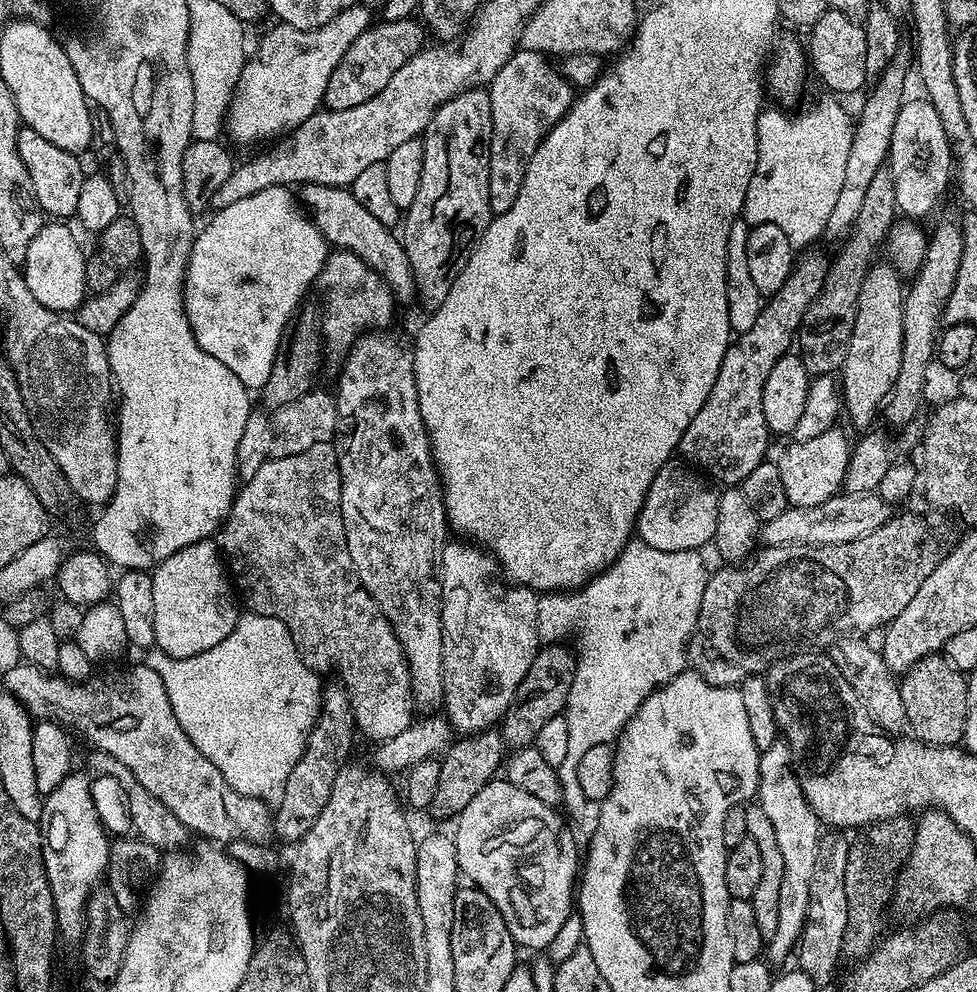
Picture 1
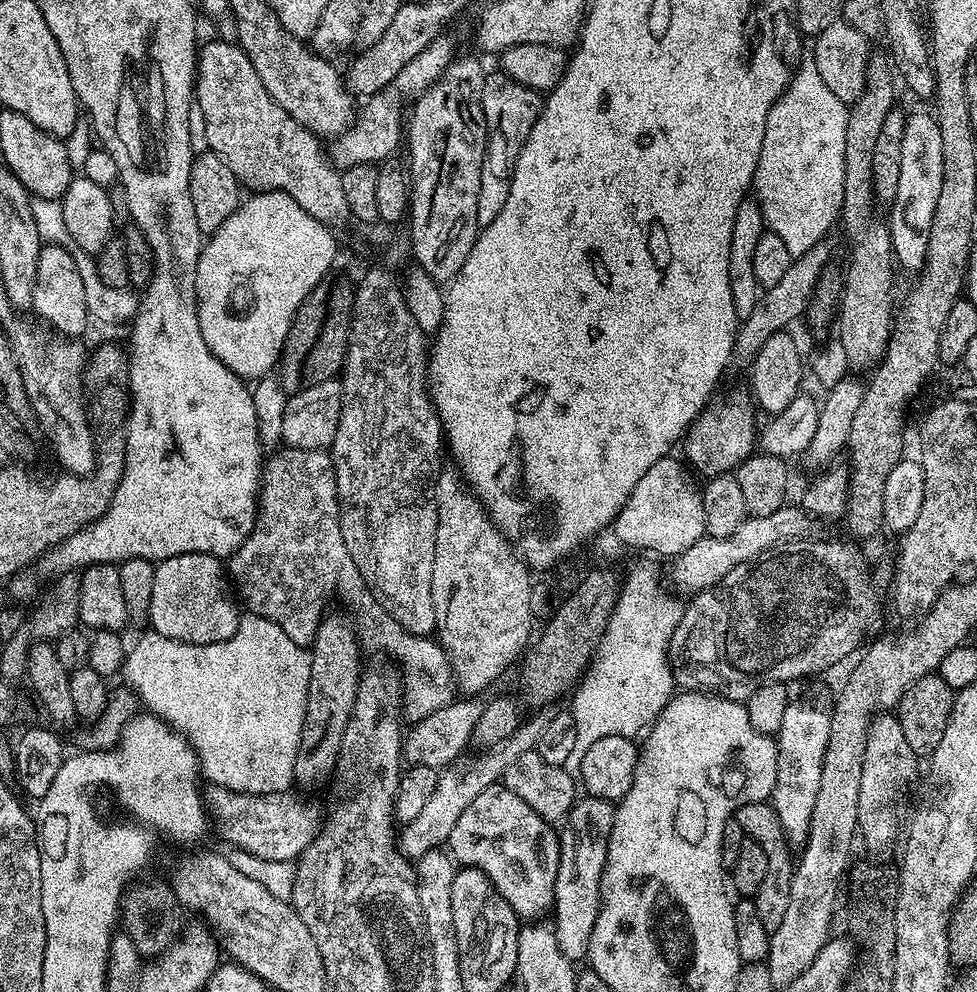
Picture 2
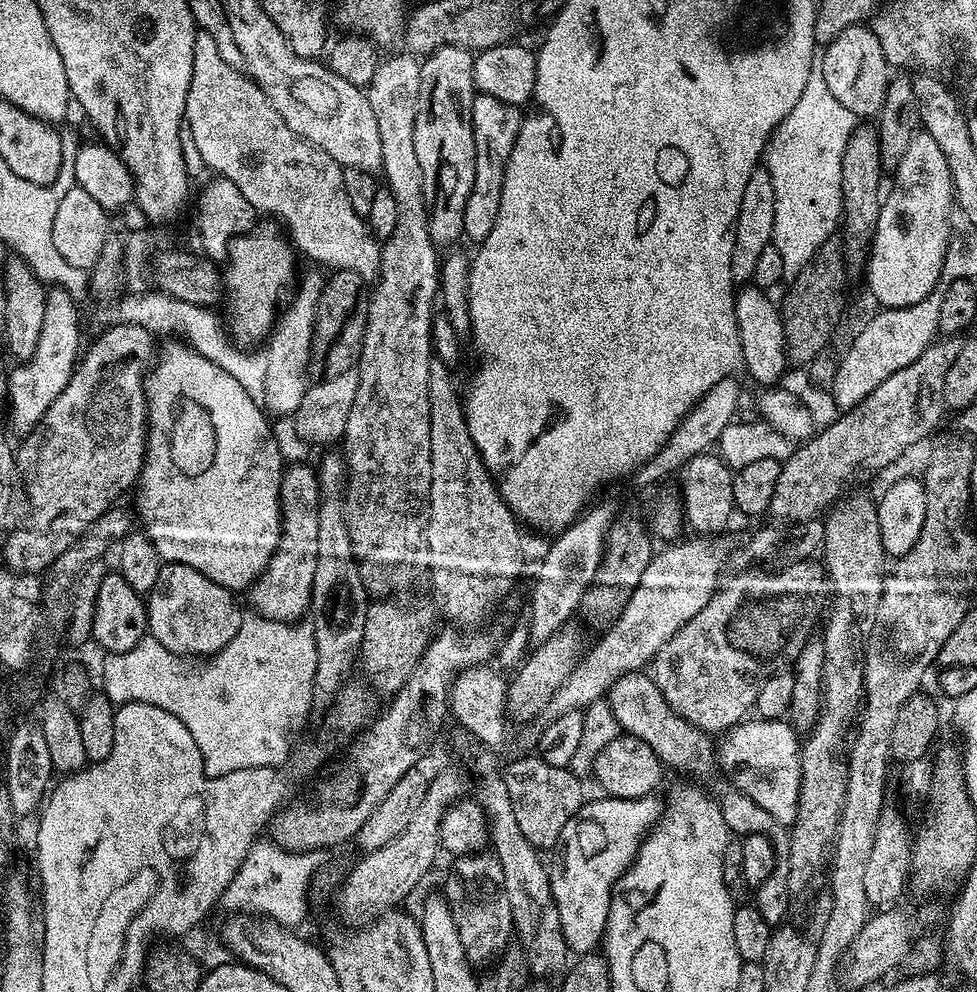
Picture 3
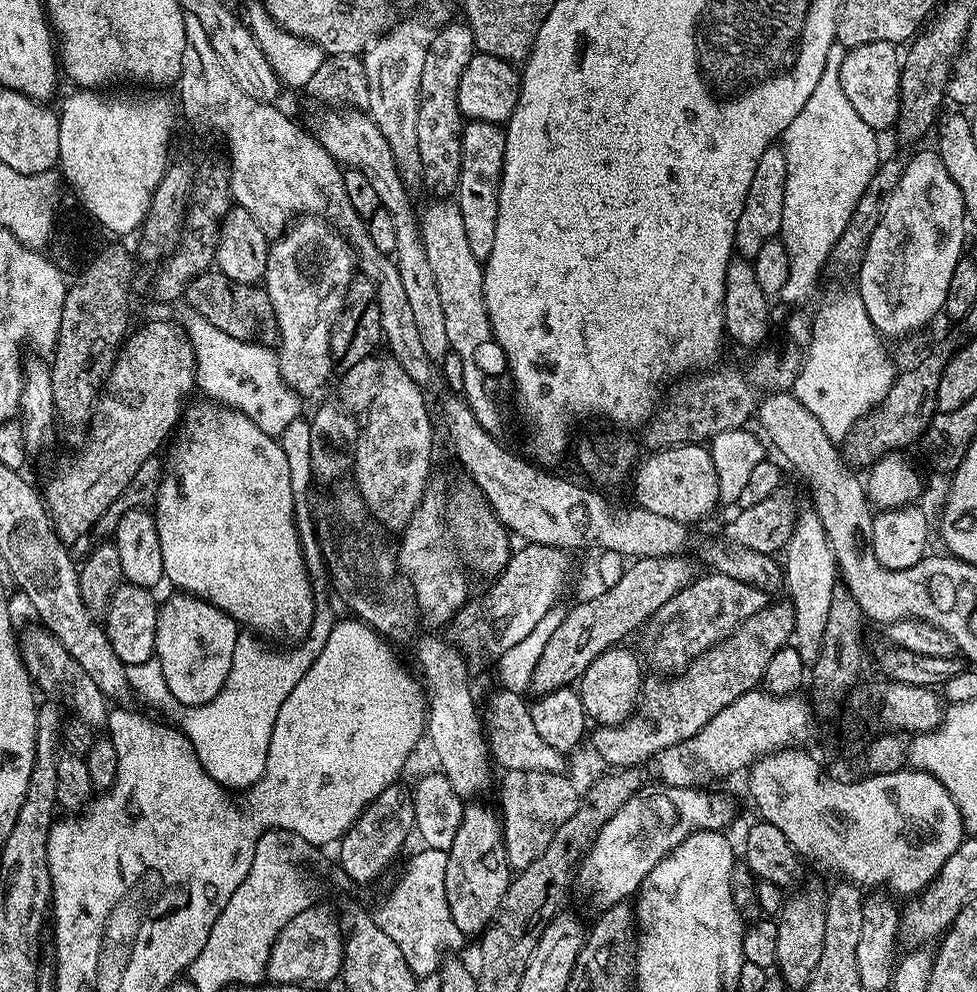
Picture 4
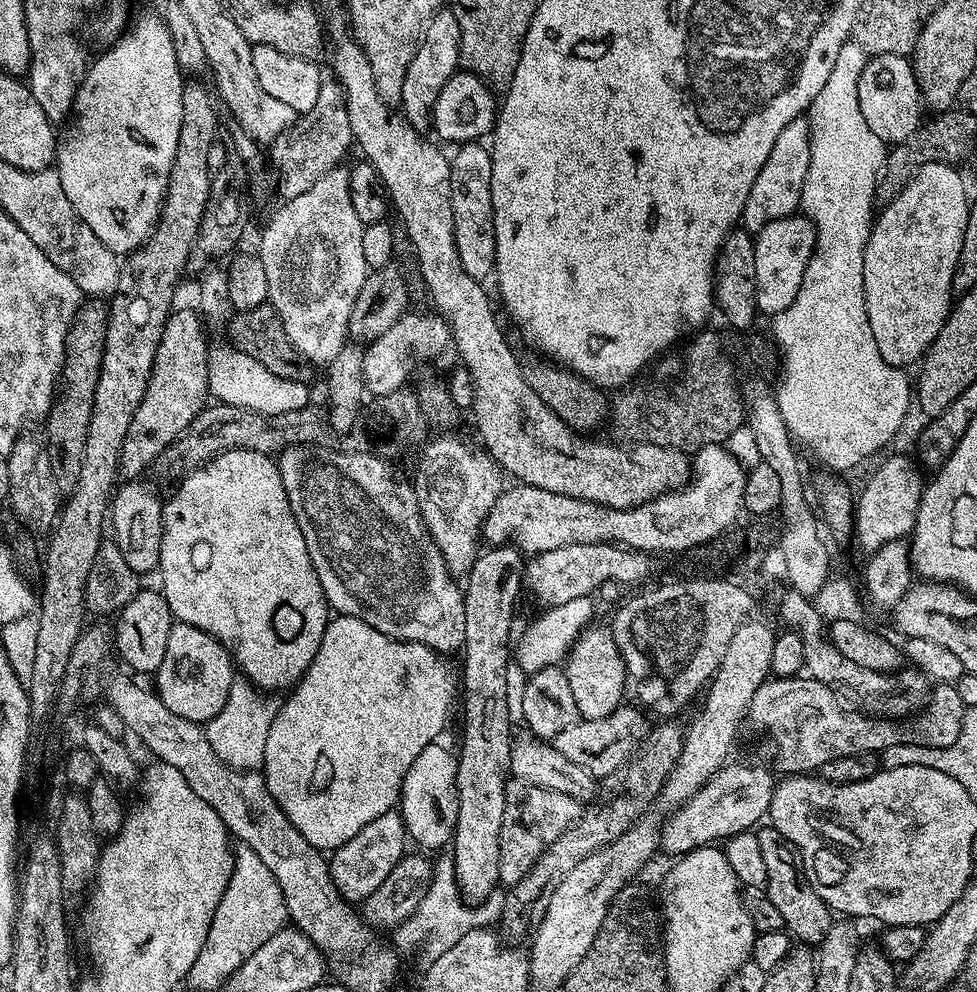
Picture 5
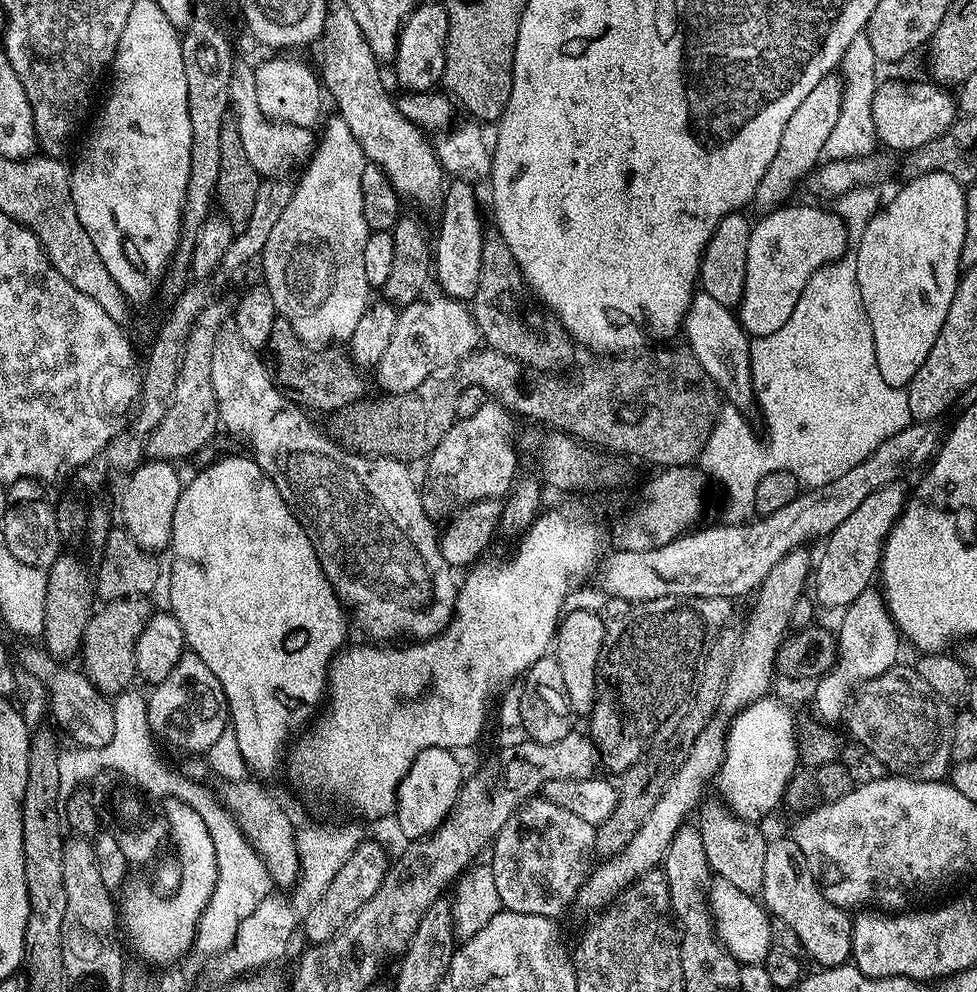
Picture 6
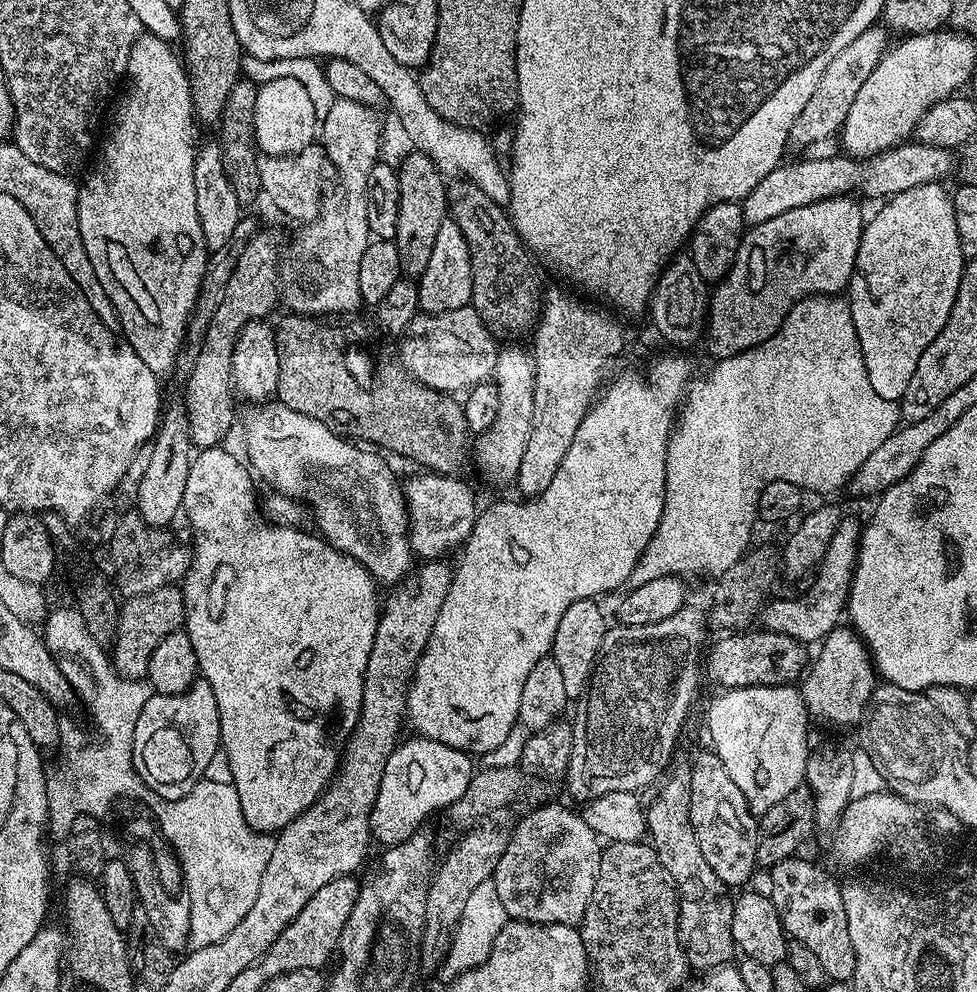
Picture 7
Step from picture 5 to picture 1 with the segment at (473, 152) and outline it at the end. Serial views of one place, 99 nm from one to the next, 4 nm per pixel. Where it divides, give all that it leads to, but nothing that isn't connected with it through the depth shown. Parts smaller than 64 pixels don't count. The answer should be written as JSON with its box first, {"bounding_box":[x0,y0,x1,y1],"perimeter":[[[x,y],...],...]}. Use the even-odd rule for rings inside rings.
{"bounding_box":[487,50,574,214],"perimeter":[[[517,50],[487,85],[492,115],[490,210],[493,214],[514,206],[528,159],[536,153],[544,135],[572,107],[574,85],[563,76],[555,63],[551,64],[548,60],[551,59],[542,52]]]}

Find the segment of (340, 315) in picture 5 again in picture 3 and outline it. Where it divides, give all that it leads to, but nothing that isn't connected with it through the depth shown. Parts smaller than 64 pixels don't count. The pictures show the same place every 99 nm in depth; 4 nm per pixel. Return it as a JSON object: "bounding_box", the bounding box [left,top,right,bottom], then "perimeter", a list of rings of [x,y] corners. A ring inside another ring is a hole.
{"bounding_box":[262,272,326,418],"perimeter":[[[308,272],[305,276],[303,273],[299,277],[298,283],[295,285],[295,288],[297,287],[296,293],[293,294],[288,309],[286,309],[286,304],[283,311],[279,313],[274,325],[274,331],[266,341],[267,371],[265,396],[262,404],[276,418],[291,416],[296,413],[298,406],[302,406],[302,398],[306,398],[310,387],[308,363],[311,365],[314,360],[316,315],[318,314],[318,306],[326,283],[325,273],[320,272]]]}

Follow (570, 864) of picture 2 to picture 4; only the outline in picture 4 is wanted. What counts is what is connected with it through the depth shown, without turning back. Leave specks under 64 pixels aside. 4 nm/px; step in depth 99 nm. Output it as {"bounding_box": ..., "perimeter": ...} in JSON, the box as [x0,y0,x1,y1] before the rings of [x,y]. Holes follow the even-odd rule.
{"bounding_box":[574,786,732,910],"perimeter":[[[656,786],[653,792],[641,790],[635,796],[631,796],[624,805],[617,810],[610,819],[598,830],[598,834],[592,839],[592,844],[574,872],[574,884],[588,895],[590,903],[596,910],[603,910],[623,904],[629,898],[635,897],[639,892],[646,874],[662,862],[679,846],[690,834],[695,832],[719,832],[727,829],[727,824],[732,820],[732,800],[723,796],[720,792],[703,792],[703,787],[694,788],[670,788]]]}

